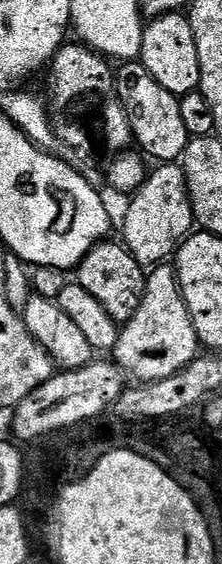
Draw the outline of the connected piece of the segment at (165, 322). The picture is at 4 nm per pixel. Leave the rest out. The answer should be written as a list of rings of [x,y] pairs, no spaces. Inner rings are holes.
[[[163,263],[149,270],[140,307],[136,315],[118,330],[118,342],[112,350],[113,360],[127,378],[138,383],[168,379],[199,356],[200,342],[192,315],[184,303],[182,289],[173,264]]]

